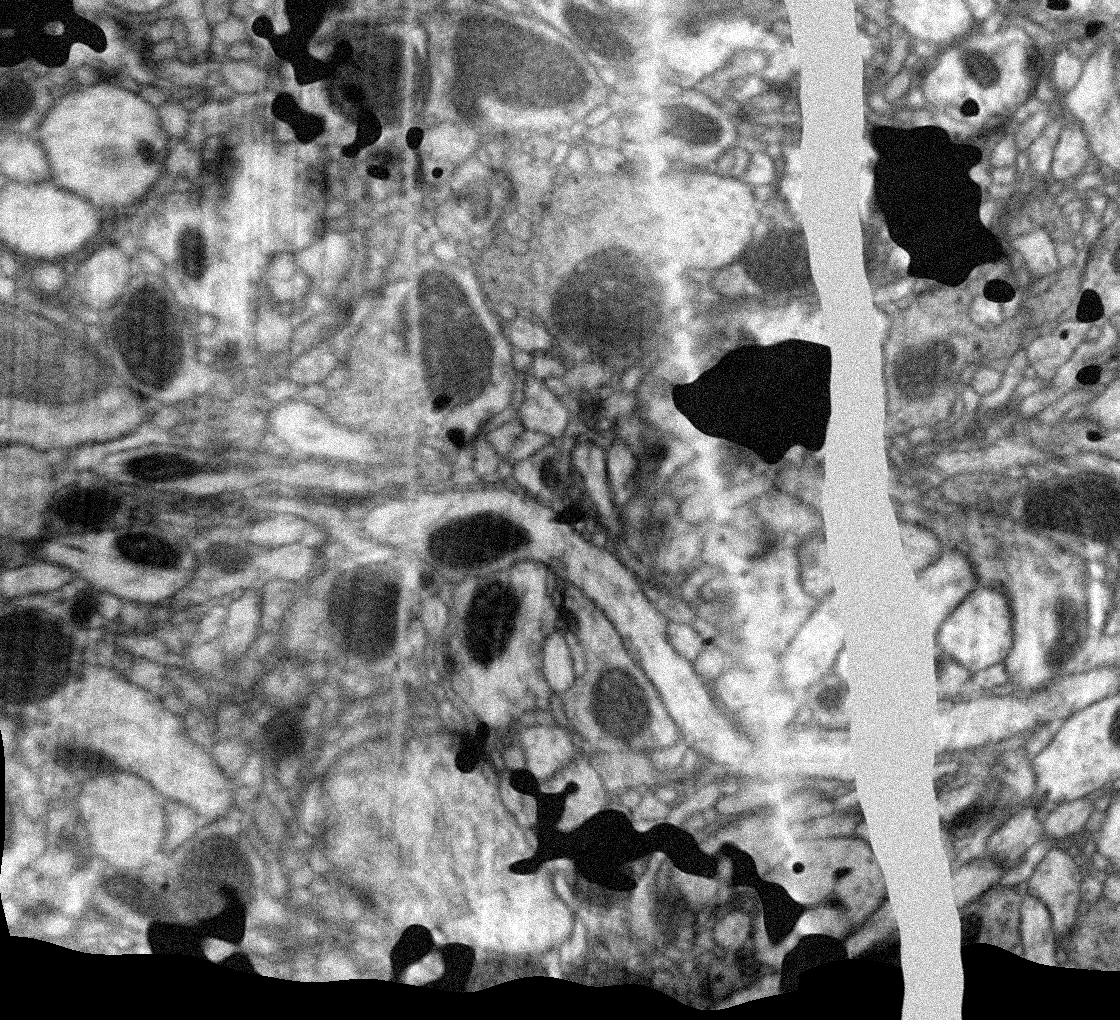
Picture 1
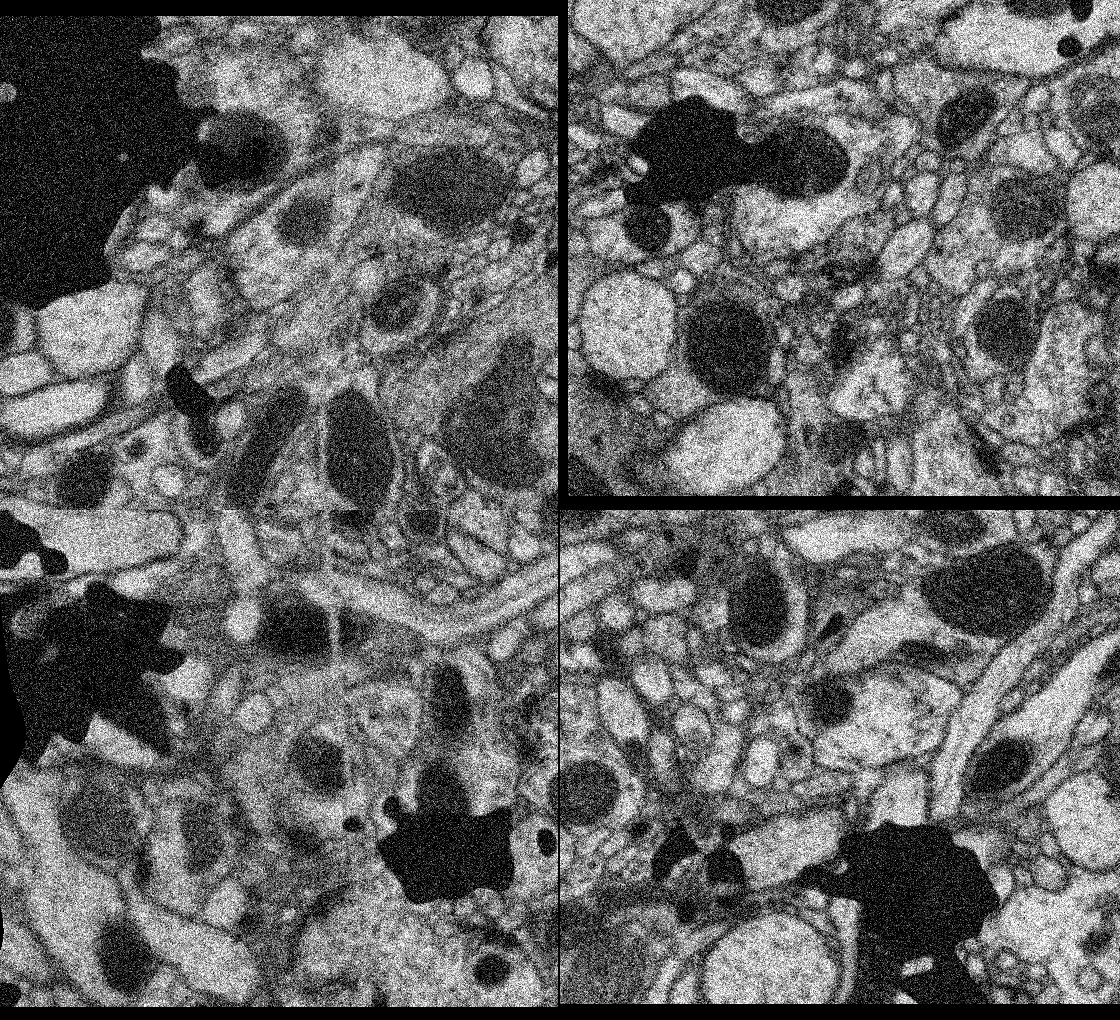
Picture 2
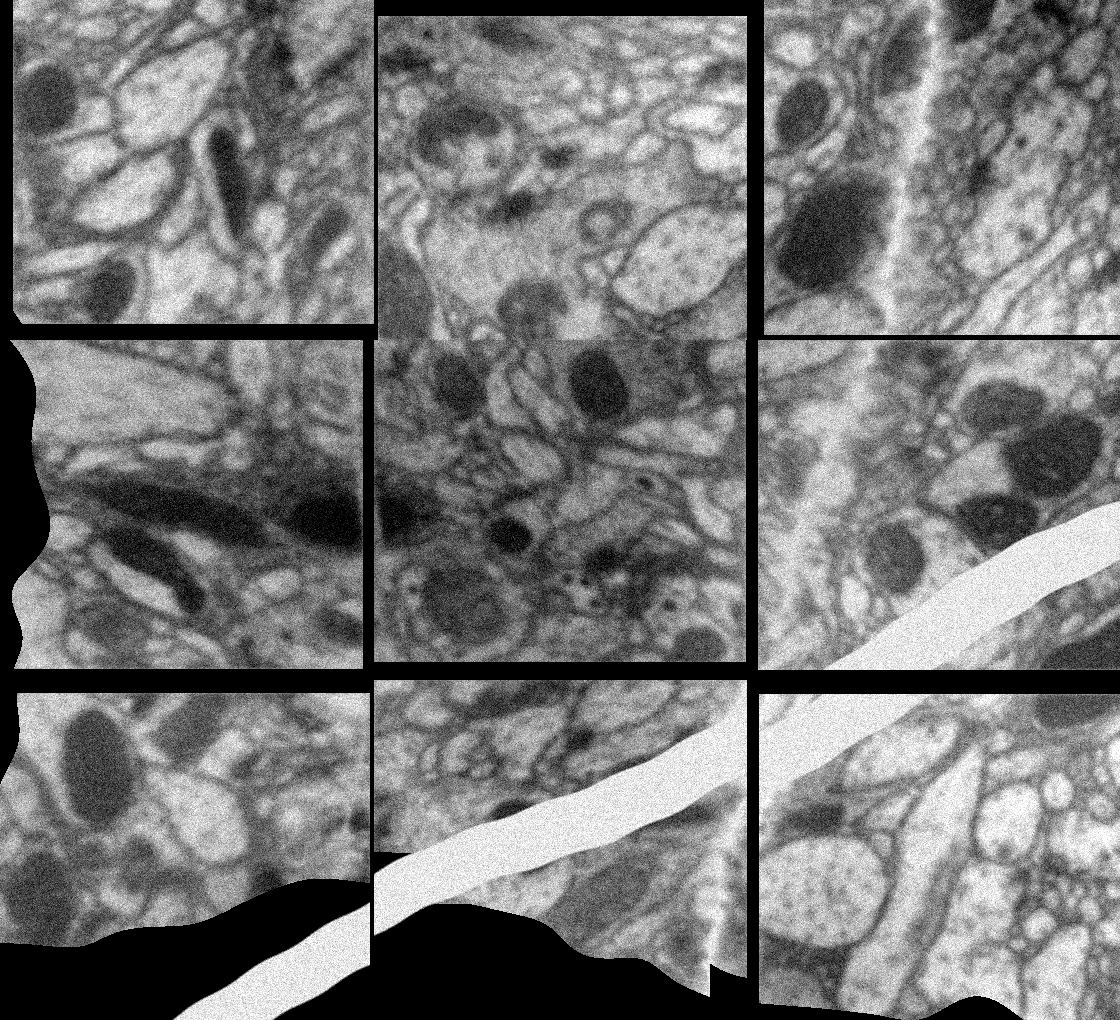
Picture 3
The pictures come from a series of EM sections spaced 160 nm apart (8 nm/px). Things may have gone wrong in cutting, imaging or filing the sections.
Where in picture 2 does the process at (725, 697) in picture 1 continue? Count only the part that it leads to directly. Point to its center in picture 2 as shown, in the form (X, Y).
(691, 723)

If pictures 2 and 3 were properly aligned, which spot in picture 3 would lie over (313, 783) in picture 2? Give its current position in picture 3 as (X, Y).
(326, 650)

